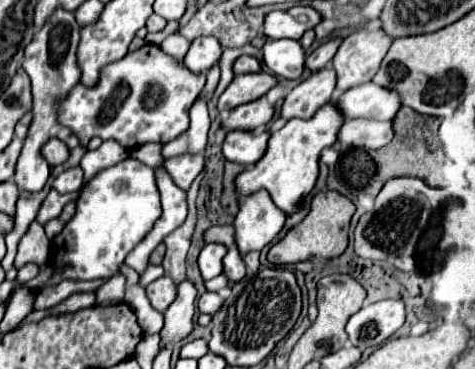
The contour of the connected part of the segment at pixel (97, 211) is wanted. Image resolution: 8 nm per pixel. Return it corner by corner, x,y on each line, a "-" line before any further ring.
126,158
120,164
102,170
98,176
94,176
88,182
84,194
80,196
80,200
76,204
76,214
62,228
62,232
52,240
50,264
54,268
54,274
38,290
46,288
46,286
56,286
62,280
82,282
82,280
112,278
114,274
118,274
118,268
120,268
120,264
124,264
128,252
132,252
132,248
136,244
140,244
140,240
144,240
144,236
150,232
152,224
156,224
158,218
160,218
160,192
156,188
154,170
150,166
142,164
136,158

